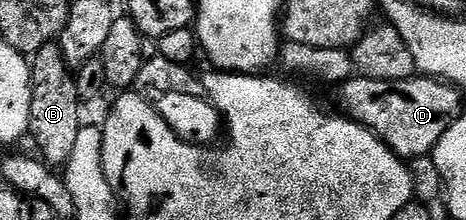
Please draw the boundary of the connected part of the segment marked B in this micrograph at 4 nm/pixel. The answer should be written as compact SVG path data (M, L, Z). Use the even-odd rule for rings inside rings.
M57 43L44 45L37 53L32 54L31 68L33 98L28 136L33 137L37 144L36 152L40 160L50 167L64 167L71 159L71 150L75 148L75 135L83 124L83 102L77 90L77 78Z

